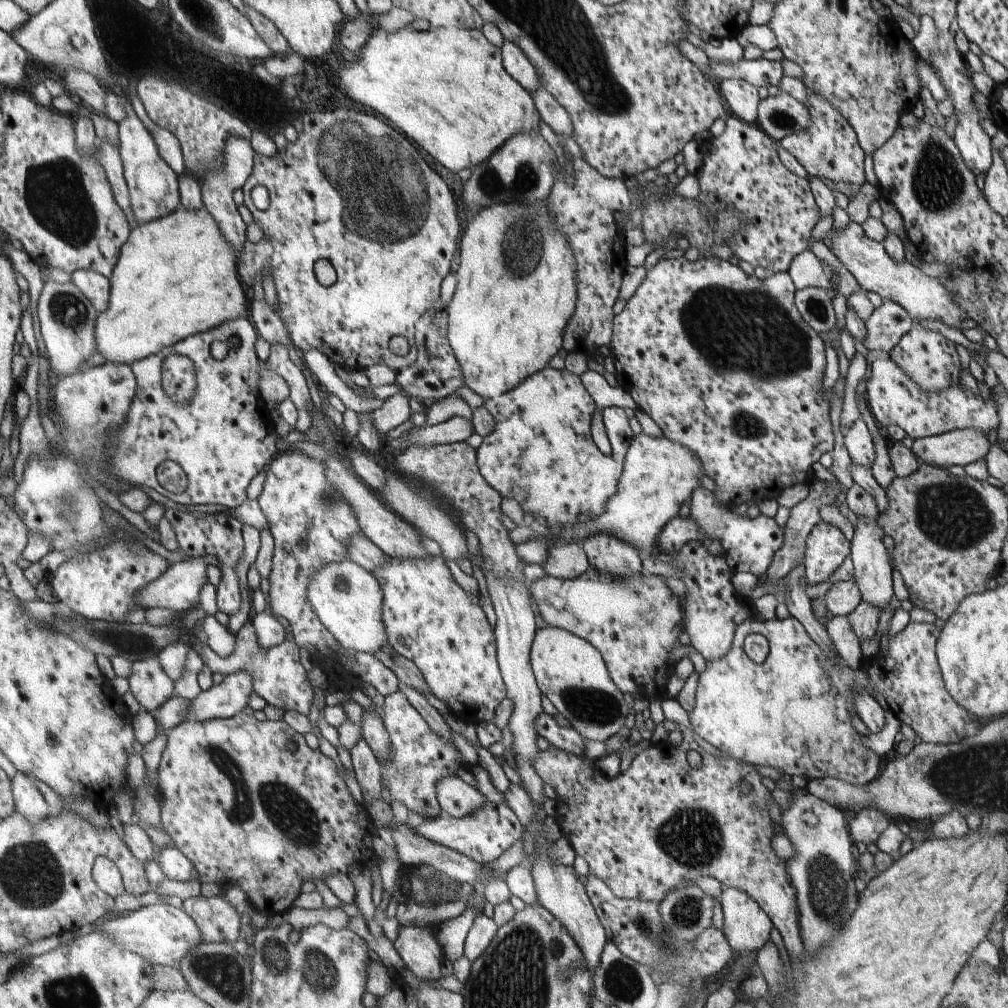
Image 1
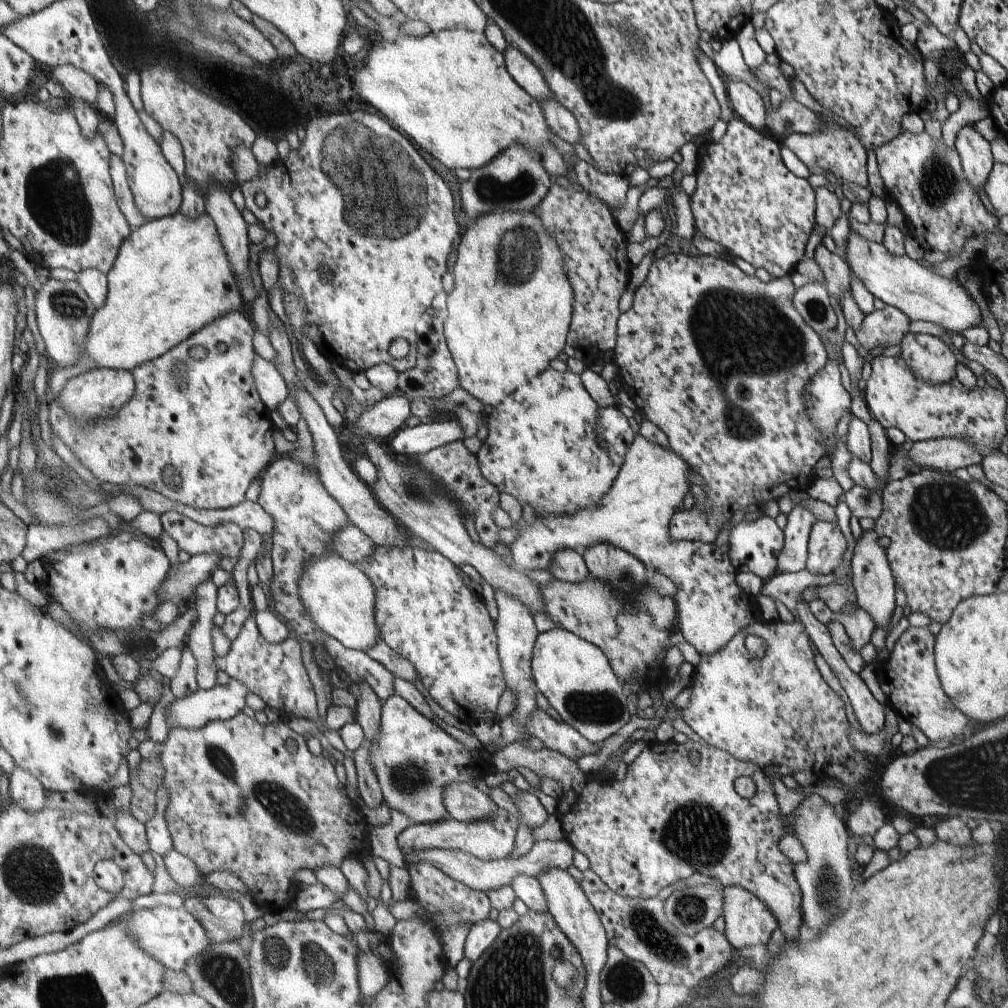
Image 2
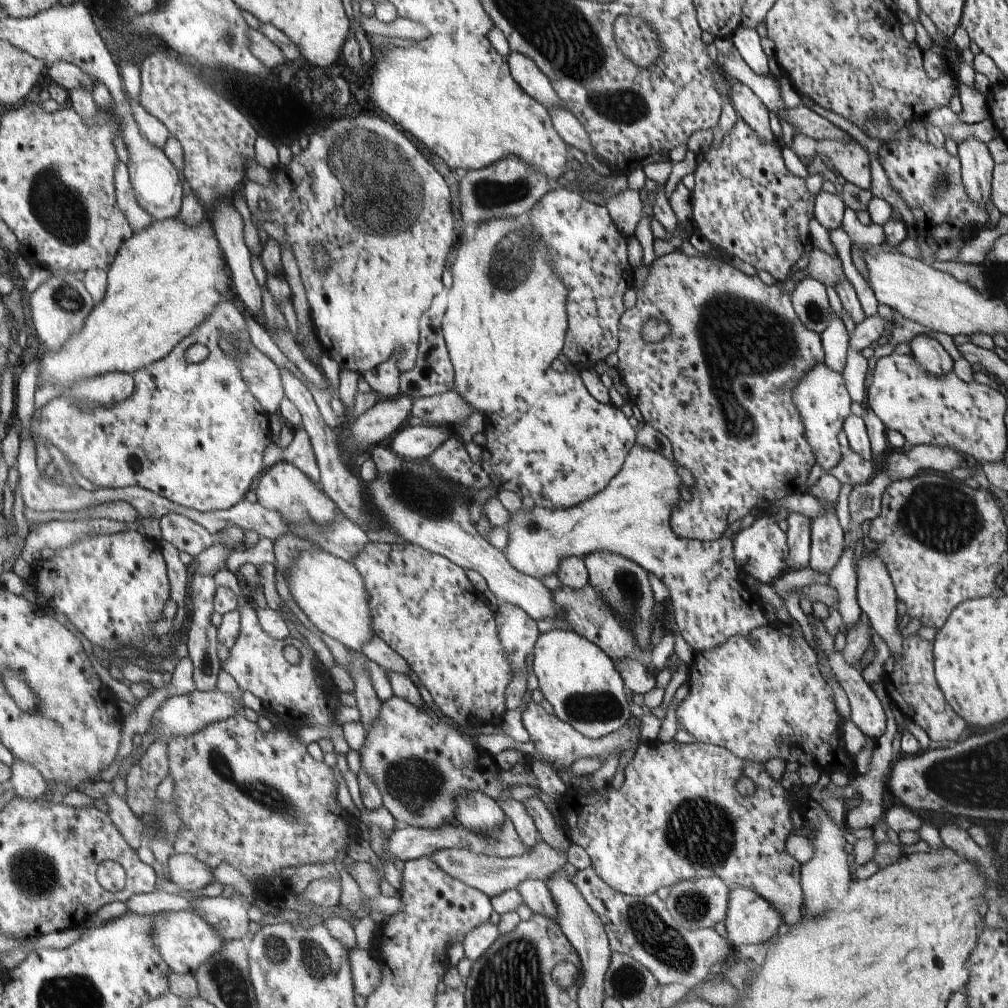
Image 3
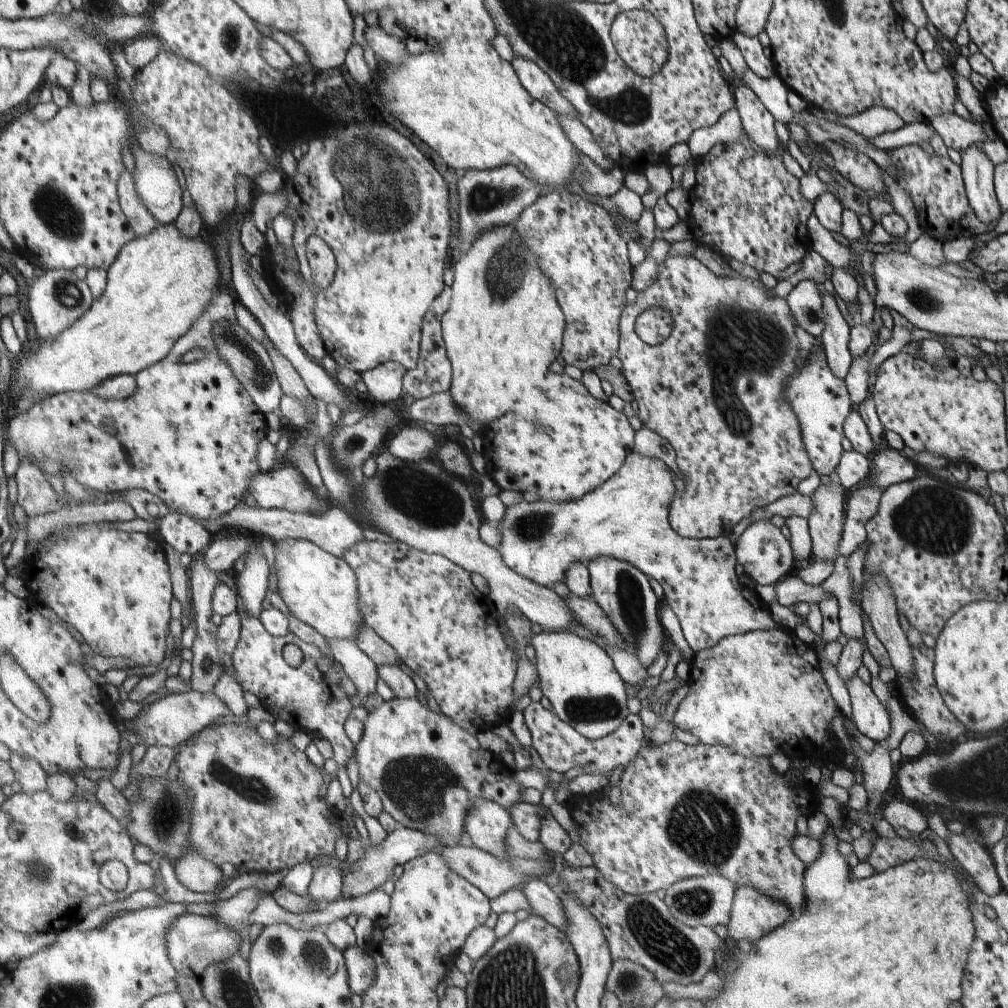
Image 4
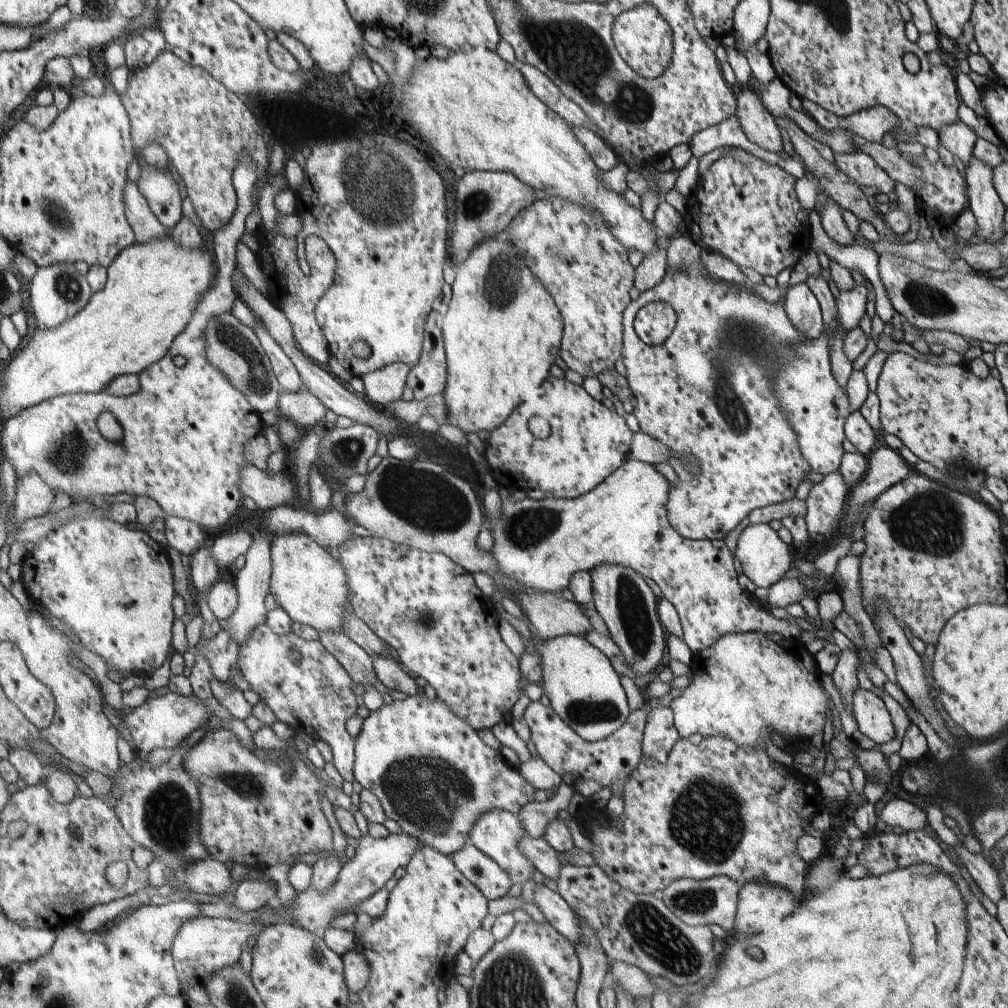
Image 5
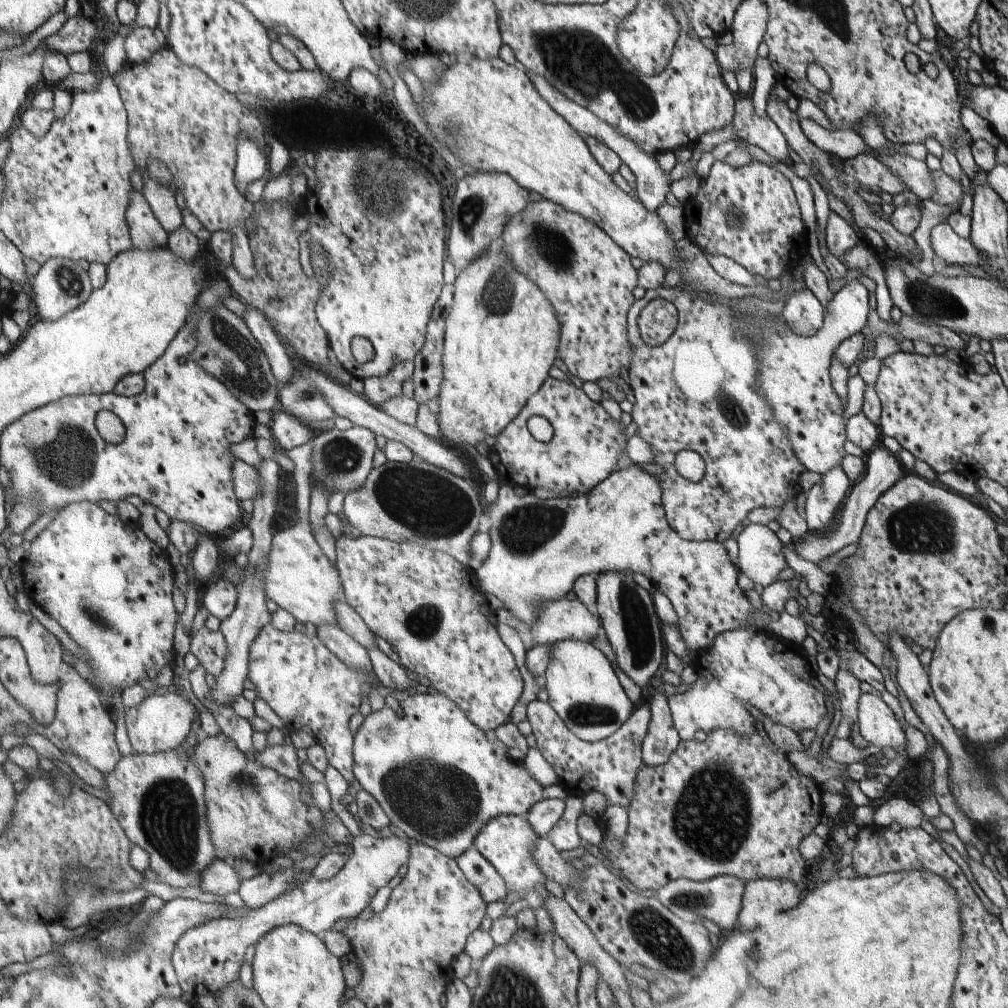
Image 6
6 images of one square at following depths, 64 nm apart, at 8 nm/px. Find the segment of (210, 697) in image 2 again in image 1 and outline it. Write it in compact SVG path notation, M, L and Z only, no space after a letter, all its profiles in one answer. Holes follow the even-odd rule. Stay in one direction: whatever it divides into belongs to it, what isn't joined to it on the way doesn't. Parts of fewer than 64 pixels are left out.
M246 672L229 675L221 684L201 691L191 701L184 721L205 722L239 715L247 707L252 692L252 682Z

